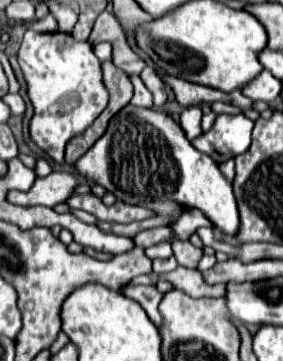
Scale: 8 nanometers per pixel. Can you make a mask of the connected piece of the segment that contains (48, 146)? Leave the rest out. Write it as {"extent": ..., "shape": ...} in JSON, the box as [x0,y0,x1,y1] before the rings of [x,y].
{"extent":[17,31,109,163],"shape":[[[25,31],[21,47],[17,51],[17,61],[21,65],[21,71],[27,83],[29,101],[33,105],[33,117],[29,121],[29,137],[55,163],[63,163],[67,141],[83,133],[107,107],[109,93],[103,85],[101,61],[95,57],[93,47],[87,41],[75,41],[69,33],[35,33],[35,31]]]}

